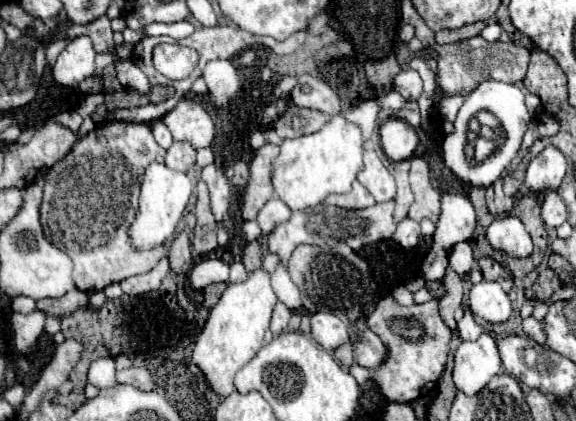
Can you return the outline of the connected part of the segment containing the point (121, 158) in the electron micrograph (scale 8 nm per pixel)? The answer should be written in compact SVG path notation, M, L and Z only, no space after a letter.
M104 123L90 131L86 137L78 139L72 151L48 169L44 199L40 207L42 227L52 241L54 247L68 253L74 263L74 283L84 293L102 291L106 285L114 281L122 281L132 275L148 273L156 267L156 263L166 255L166 247L152 247L146 251L136 251L132 247L132 239L128 239L128 227L132 219L136 219L138 211L138 195L144 171L150 163L164 161L164 149L154 141L152 129L146 123Z

